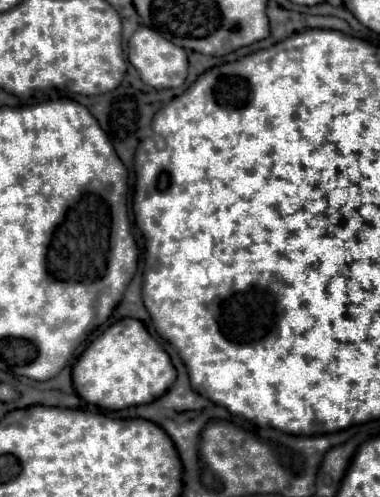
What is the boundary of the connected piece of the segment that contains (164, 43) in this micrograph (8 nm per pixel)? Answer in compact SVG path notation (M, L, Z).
M140 27L128 43L128 61L136 67L140 79L154 87L154 89L170 89L170 87L180 87L186 79L188 71L188 57L186 51L180 49L178 45L172 45L172 41L160 37L160 33Z

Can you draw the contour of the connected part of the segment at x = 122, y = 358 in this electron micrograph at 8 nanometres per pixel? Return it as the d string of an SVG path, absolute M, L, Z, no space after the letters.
M122 319L98 335L80 355L72 369L76 393L100 409L120 411L130 405L156 401L174 383L176 369L168 353L150 337L138 319Z

